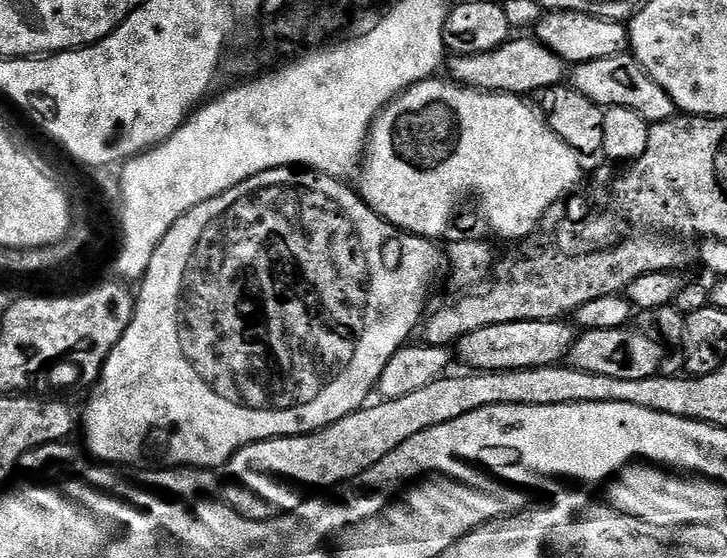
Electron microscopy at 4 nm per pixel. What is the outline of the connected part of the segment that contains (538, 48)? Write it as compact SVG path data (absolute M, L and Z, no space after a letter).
M509 38L502 46L482 54L449 55L446 72L456 83L468 88L481 88L483 92L510 92L513 96L524 98L529 95L527 92L539 94L544 88L552 88L561 83L566 76L566 65L535 38Z

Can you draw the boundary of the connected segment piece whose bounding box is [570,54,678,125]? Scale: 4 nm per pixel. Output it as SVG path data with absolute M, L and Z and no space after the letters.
M621 54L610 58L594 58L592 62L582 62L571 65L570 87L578 90L578 94L586 94L590 102L594 102L599 108L629 108L634 114L642 114L649 125L657 124L663 120L669 120L671 116L677 115L676 103L642 70L636 57L631 54Z

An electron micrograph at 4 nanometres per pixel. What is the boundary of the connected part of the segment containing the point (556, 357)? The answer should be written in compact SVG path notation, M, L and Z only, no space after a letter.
M563 320L542 322L506 322L502 326L486 326L460 337L458 360L477 372L509 372L519 368L541 368L559 364L568 355L578 335L575 323Z

